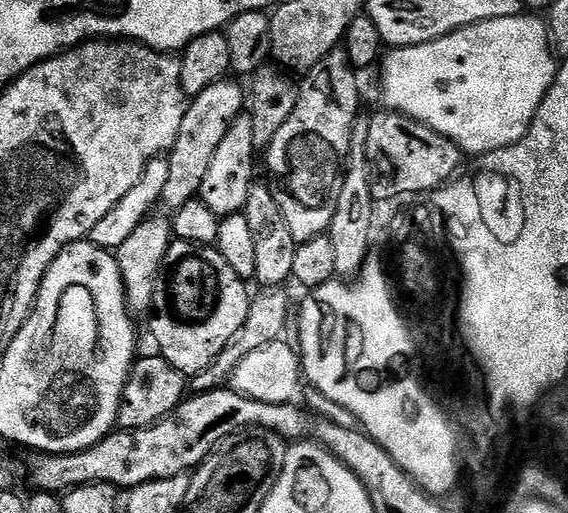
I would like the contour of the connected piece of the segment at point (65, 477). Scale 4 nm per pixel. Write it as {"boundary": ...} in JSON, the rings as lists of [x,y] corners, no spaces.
{"boundary":[[[231,388],[192,394],[185,397],[180,407],[161,422],[137,430],[117,429],[89,450],[79,450],[73,454],[29,453],[31,489],[60,496],[82,484],[110,484],[127,492],[133,486],[195,471],[210,457],[217,444],[239,430],[247,430],[249,426],[272,430],[286,440],[304,440],[309,437],[308,420],[298,407],[296,404],[279,406],[258,402]]]}

